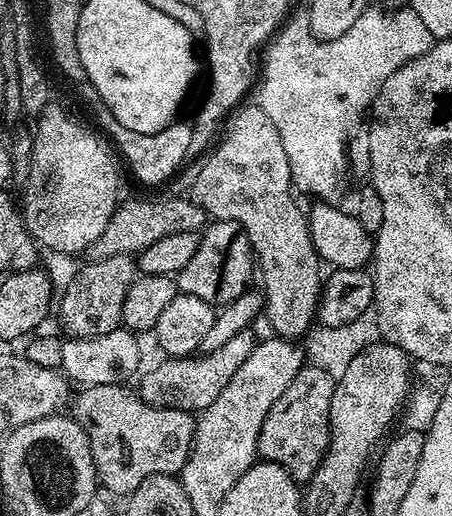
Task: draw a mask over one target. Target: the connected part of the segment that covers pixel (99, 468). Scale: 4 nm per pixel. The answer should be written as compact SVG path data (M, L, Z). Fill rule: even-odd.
M89 385L80 388L73 397L73 416L79 426L85 431L85 435L89 439L89 447L93 451L93 463L95 464L95 475L100 486L103 485L111 493L127 493L134 494L137 487L141 487L141 483L145 483L145 479L150 477L162 477L164 475L182 474L185 463L191 454L191 448L195 442L196 418L192 414L181 411L180 409L162 409L161 407L153 407L149 403L145 403L138 392L127 390L123 385Z

